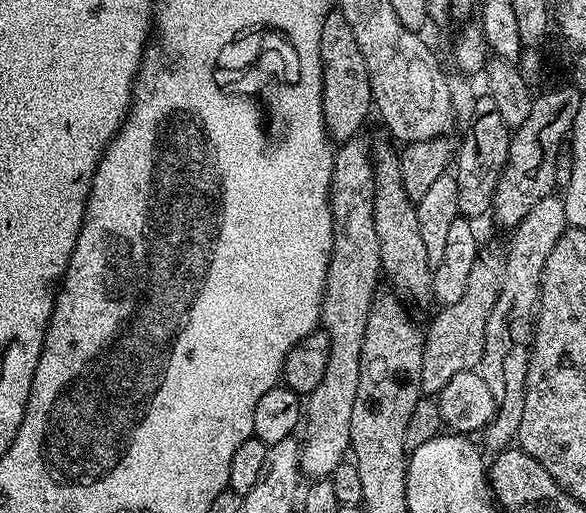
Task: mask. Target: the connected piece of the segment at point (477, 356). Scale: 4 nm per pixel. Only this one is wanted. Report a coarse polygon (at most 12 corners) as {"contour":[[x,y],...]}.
{"contour":[[501,254],[477,256],[462,299],[426,325],[421,394],[484,360]]}

